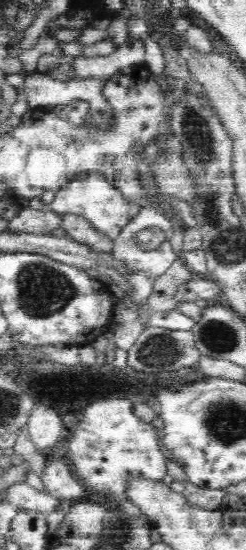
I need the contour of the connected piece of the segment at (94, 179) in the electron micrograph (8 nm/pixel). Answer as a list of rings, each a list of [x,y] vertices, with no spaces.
[[[99,172],[85,174],[67,181],[55,191],[54,199],[48,207],[56,214],[73,213],[82,216],[97,236],[113,243],[125,230],[125,226],[129,226],[145,208],[141,203],[125,197],[115,183],[107,180],[103,173]]]

